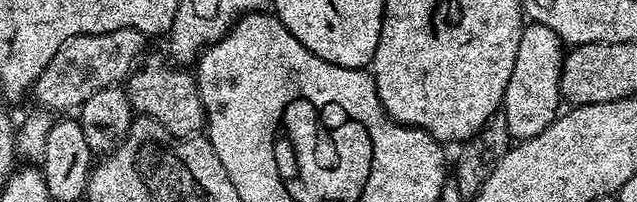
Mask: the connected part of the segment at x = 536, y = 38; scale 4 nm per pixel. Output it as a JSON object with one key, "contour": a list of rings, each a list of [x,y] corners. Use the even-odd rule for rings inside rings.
{"contour":[[[529,23],[522,28],[519,55],[515,55],[515,71],[507,83],[503,112],[510,138],[524,139],[539,135],[559,116],[563,105],[561,96],[561,65],[565,62],[563,42],[551,27]]]}

